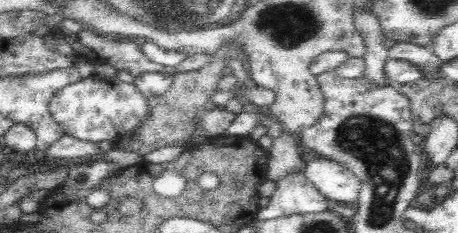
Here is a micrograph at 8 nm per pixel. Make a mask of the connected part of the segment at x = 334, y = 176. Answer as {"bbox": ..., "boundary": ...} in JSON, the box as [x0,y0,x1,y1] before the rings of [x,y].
{"bbox":[304,158,360,207],"boundary":[[[319,158],[306,164],[304,173],[315,190],[327,200],[347,207],[357,203],[360,192],[360,180],[336,161]]]}

